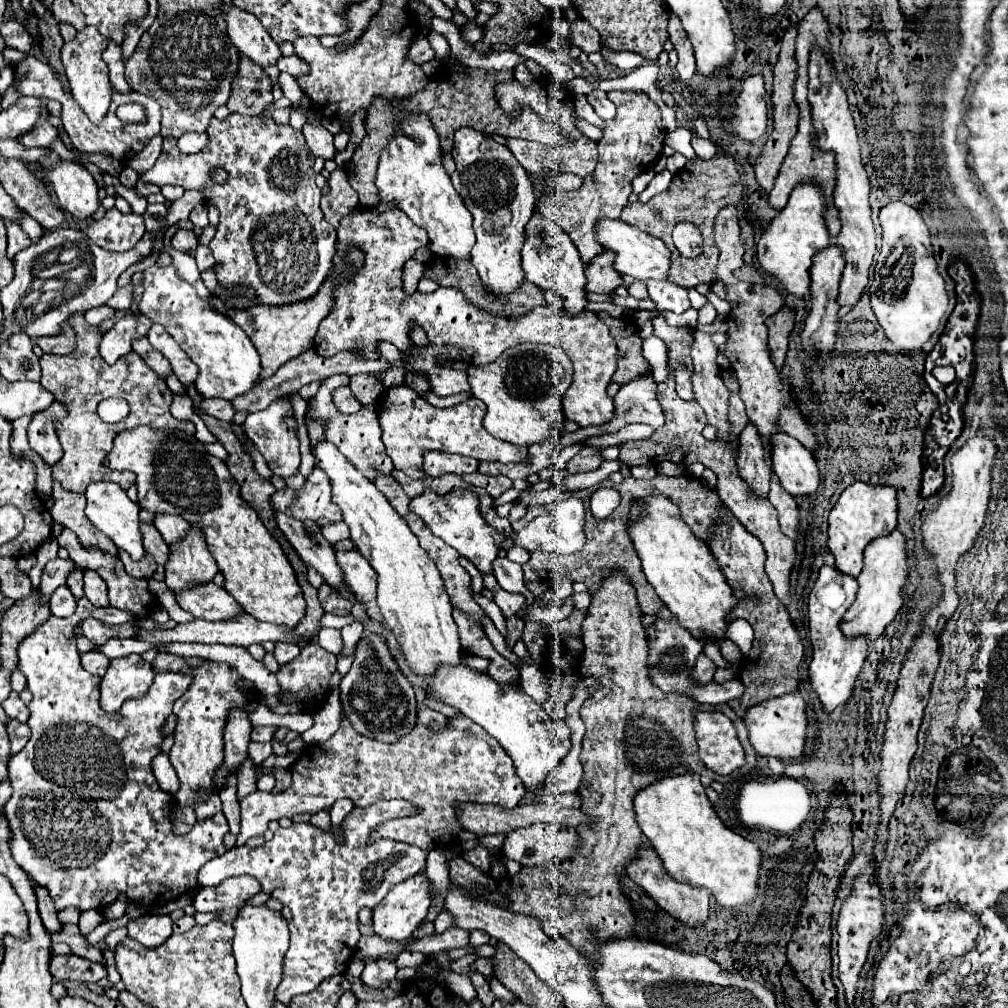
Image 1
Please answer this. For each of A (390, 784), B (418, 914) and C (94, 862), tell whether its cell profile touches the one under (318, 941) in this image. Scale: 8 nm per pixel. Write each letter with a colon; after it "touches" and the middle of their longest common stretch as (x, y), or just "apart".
A: touches (394, 840)
B: touches (395, 885)
C: touches (204, 864)

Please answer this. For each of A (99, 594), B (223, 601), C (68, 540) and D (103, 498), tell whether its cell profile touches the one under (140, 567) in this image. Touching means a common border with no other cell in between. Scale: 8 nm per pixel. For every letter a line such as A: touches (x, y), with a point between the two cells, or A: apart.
A: apart
B: apart
C: touches (129, 573)
D: touches (130, 555)

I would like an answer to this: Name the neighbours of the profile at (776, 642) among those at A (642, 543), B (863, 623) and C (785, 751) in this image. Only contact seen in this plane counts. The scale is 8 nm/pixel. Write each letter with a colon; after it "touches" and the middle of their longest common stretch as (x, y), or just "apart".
A: touches (719, 566)
B: apart
C: touches (766, 700)

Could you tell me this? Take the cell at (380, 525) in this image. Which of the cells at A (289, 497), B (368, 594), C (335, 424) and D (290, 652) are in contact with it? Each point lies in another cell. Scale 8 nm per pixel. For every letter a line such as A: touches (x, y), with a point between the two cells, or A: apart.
A: touches (332, 493)
B: touches (376, 582)
C: touches (349, 459)
D: apart

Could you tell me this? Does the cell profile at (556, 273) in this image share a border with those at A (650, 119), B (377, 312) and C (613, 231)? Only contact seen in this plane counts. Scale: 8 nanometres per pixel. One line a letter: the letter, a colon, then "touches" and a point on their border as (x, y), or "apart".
A: touches (565, 232)
B: touches (574, 315)
C: apart

